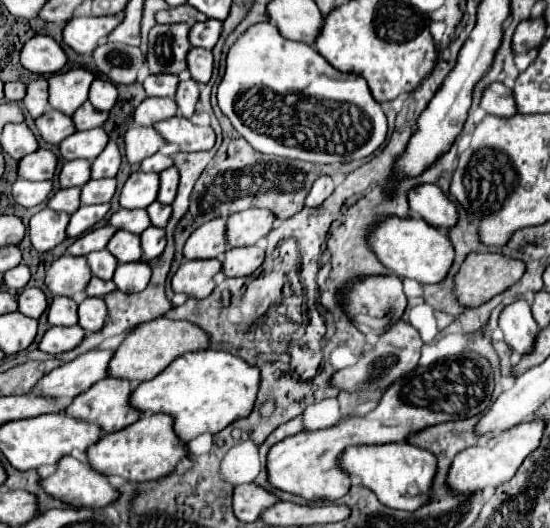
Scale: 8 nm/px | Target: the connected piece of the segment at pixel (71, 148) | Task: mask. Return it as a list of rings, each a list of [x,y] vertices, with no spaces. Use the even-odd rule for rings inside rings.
[[[102,128],[74,132],[72,136],[60,142],[60,156],[64,160],[76,160],[76,158],[94,160],[104,150],[106,144],[108,144],[108,136]]]

